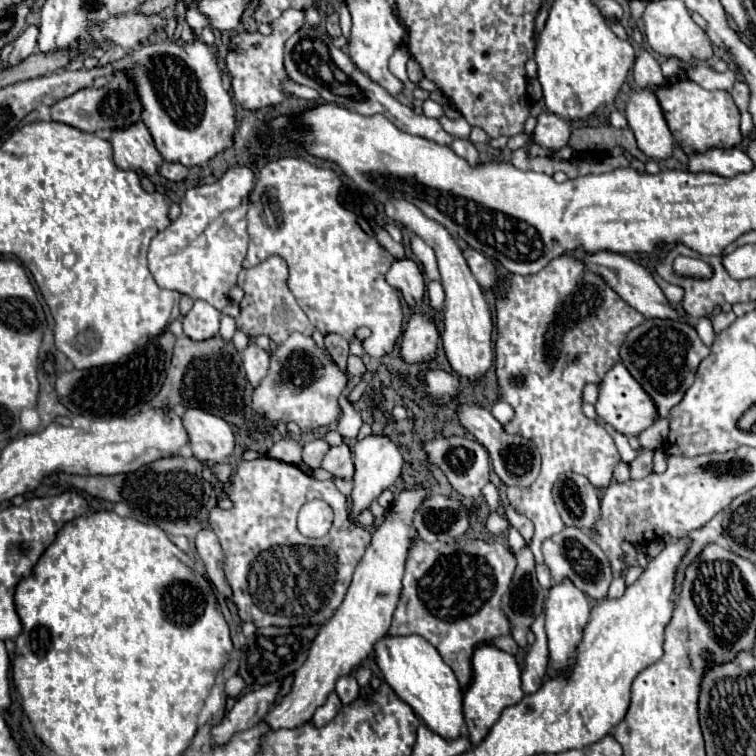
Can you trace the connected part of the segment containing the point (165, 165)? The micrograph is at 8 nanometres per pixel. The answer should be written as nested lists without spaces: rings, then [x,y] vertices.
[[[162,162],[162,166],[158,168],[158,174],[162,174],[168,180],[180,182],[180,180],[186,178],[186,168],[182,164],[178,164],[178,162]]]

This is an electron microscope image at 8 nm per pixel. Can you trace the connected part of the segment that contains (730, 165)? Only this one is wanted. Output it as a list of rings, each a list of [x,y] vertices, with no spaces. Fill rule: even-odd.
[[[710,148],[706,152],[688,156],[688,168],[690,172],[714,172],[730,178],[740,172],[748,172],[754,168],[754,164],[742,148]]]

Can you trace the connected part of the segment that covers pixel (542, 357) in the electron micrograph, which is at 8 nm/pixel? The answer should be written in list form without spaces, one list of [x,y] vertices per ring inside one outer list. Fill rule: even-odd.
[[[558,256],[540,272],[530,276],[514,274],[510,278],[510,290],[506,292],[506,298],[496,298],[496,312],[498,312],[496,374],[498,374],[502,400],[508,402],[516,412],[512,422],[506,424],[506,430],[530,438],[538,446],[538,452],[542,454],[542,474],[536,478],[536,482],[530,488],[510,486],[506,492],[508,500],[516,506],[516,510],[528,516],[536,526],[536,534],[532,538],[530,550],[538,562],[542,560],[542,550],[540,550],[542,540],[550,538],[552,534],[564,528],[564,522],[558,516],[556,504],[552,500],[552,486],[558,474],[566,470],[584,474],[596,488],[606,488],[612,480],[612,470],[614,464],[620,460],[620,454],[610,434],[596,420],[584,416],[582,388],[590,382],[592,384],[602,382],[606,372],[620,360],[618,350],[626,334],[638,324],[642,324],[642,316],[634,308],[630,308],[612,288],[608,288],[600,276],[586,270],[582,260],[574,256]],[[574,356],[578,356],[578,362],[572,362]],[[514,376],[520,376],[524,380],[524,386],[512,386],[510,380]]]

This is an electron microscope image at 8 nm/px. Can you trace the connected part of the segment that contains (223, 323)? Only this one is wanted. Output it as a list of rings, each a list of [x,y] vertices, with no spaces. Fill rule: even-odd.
[[[222,314],[222,320],[220,320],[220,334],[222,334],[226,340],[232,340],[234,330],[236,330],[236,322],[234,322],[234,318]]]

